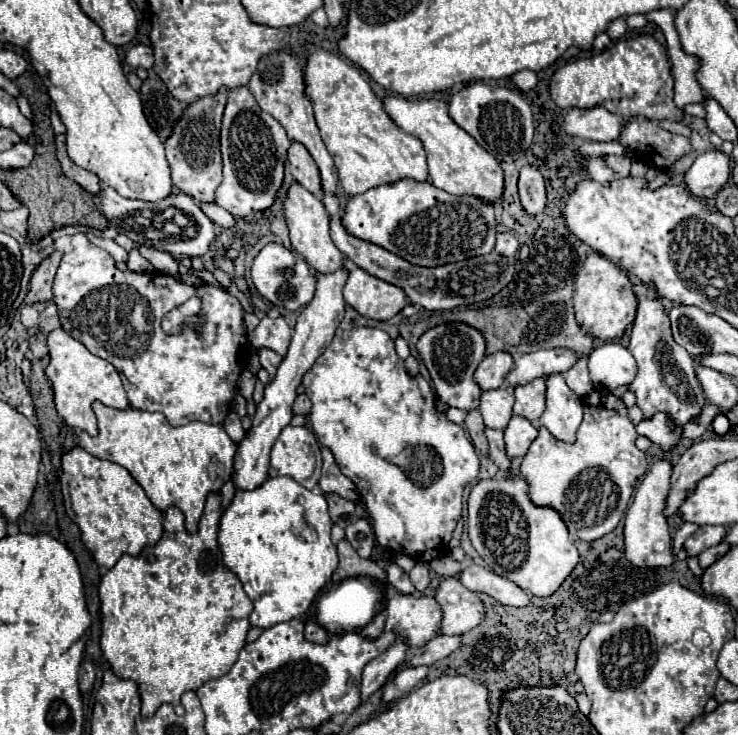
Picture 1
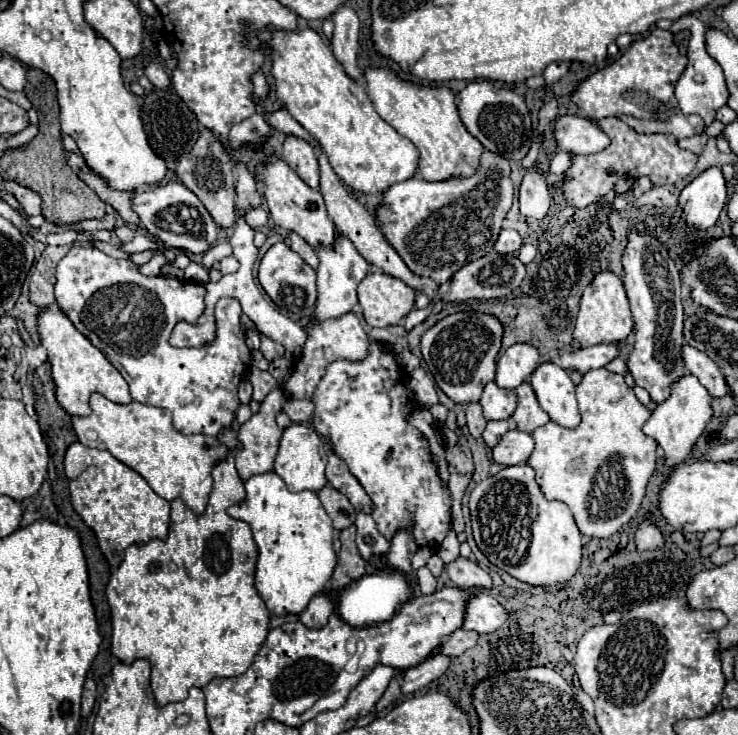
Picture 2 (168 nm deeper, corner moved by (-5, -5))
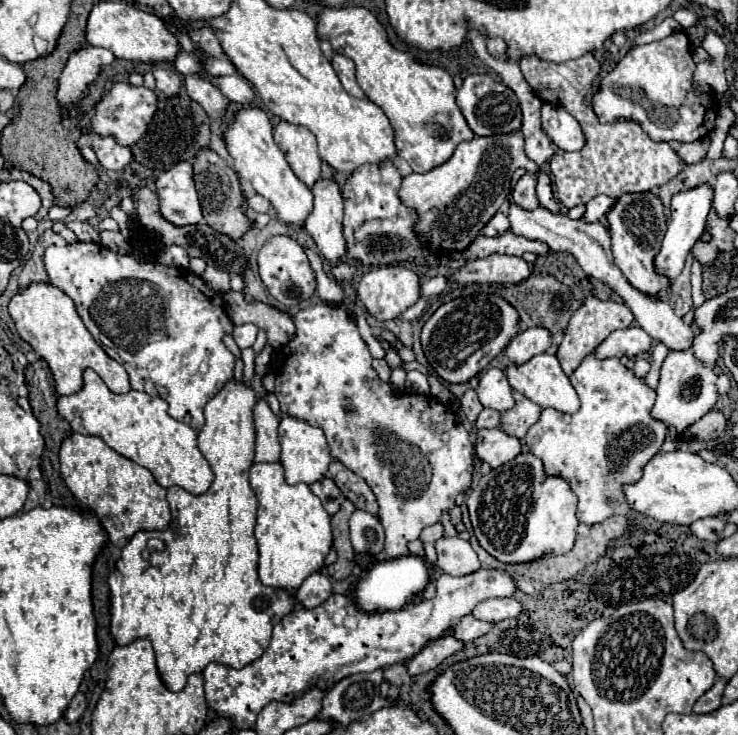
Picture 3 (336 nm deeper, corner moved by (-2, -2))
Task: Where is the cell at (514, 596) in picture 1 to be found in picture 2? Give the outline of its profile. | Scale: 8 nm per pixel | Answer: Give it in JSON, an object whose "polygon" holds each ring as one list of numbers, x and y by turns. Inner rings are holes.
{"polygon":[[459,556,457,560,445,566,445,572,449,574,451,582,459,588,473,588,473,586,491,588,491,576,483,568,479,568,479,564,471,558]]}

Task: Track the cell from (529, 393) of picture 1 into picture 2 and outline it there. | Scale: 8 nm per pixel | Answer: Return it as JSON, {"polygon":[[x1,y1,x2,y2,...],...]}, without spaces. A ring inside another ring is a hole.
{"polygon":[[523,382,521,386,517,386,515,392,519,396,519,404,517,404,517,410,513,412,511,418,515,420,517,430,531,434,535,428,539,428,539,426,549,422,549,416,539,406,539,402,535,398,535,392,533,392,529,382]]}

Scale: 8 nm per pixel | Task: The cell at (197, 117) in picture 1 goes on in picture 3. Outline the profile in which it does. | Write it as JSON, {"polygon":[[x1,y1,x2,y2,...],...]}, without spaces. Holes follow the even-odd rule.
{"polygon":[[204,147,198,151,198,155,194,157,192,169,194,169,194,183,196,183,196,191,198,191,198,199,200,199,202,215,206,219,206,223,212,229,238,241,250,229,250,221,238,209,238,205,242,203,242,191,240,191,236,173,232,169,228,169,226,161,222,157,218,157,216,151,212,151,210,147]]}

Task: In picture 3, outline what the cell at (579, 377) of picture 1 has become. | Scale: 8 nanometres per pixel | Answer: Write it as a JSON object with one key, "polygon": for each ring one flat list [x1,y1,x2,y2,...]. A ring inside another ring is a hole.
{"polygon":[[588,295,584,299,584,305,580,309,574,311,574,315,570,317,568,321,568,327,566,327,566,333,564,333,564,339,558,347,558,361,564,369,566,375,574,373,578,369,578,365,582,363,582,359,586,355,590,355,612,331,616,329,626,329,634,323,634,315,632,311,624,305,624,303,618,303,618,301,612,301,612,299,600,299,596,295]]}

